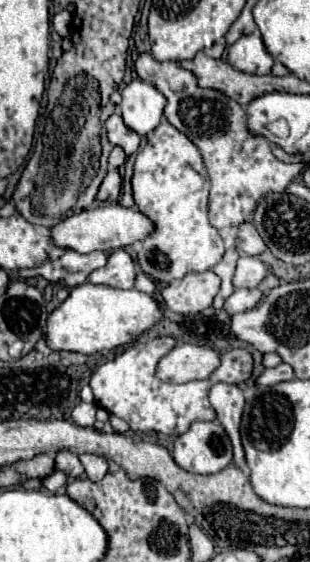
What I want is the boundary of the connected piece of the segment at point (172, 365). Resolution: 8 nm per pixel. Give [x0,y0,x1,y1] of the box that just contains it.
[156,344,220,382]

